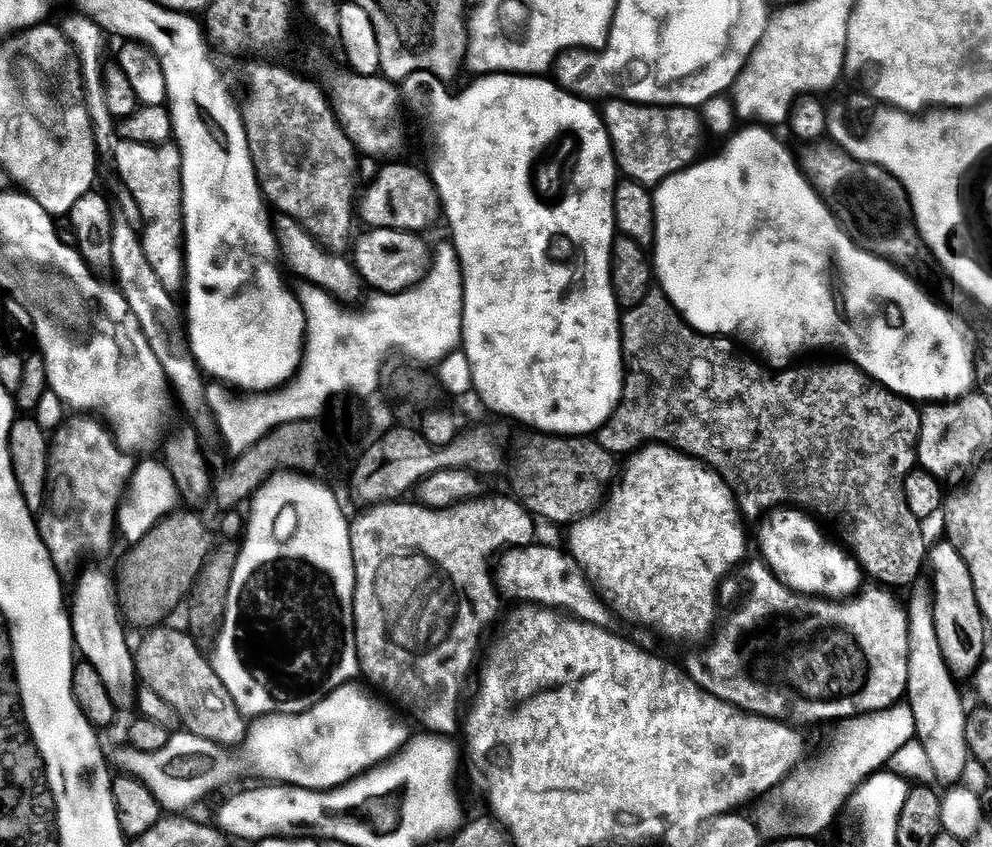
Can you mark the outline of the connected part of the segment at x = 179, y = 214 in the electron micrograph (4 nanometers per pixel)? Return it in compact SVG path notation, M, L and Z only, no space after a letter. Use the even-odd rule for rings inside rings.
M120 140L116 148L116 172L132 195L140 216L144 219L142 234L148 237L148 250L143 253L158 282L171 285L175 276L186 272L184 243L184 187L182 186L182 158L180 147L174 142L139 144L138 141Z

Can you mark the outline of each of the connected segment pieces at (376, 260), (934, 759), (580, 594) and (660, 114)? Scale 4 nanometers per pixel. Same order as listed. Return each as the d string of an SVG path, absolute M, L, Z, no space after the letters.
M374 228L355 241L354 265L361 281L377 293L400 293L420 285L429 272L430 244L415 232L400 232L397 228Z
M938 634L932 636L932 644L924 644L924 648L932 648L928 656L916 656L916 660L908 660L908 664L916 664L916 672L908 672L908 689L906 696L911 701L911 708L916 723L916 737L925 748L935 779L941 780L944 786L952 786L964 776L970 765L970 753L966 742L966 718L968 712L960 701L957 681L949 674L947 664L940 650Z
M533 542L522 548L506 548L499 553L500 565L494 568L494 586L510 600L525 600L528 606L543 606L573 614L575 619L602 626L607 623L607 605L599 599L587 577L575 561L541 542Z
M613 98L603 105L604 125L608 128L608 136L612 140L612 151L616 153L616 167L624 172L634 184L655 186L666 178L692 167L701 159L700 151L704 148L706 124L701 113L695 108L678 108L675 106L653 106L651 104L633 104L631 100Z

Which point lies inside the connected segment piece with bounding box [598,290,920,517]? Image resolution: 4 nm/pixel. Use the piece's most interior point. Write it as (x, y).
(784, 434)

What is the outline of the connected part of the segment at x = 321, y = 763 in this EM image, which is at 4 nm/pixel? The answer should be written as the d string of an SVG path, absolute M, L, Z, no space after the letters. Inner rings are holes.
M349 682L334 689L325 700L316 700L296 715L253 719L242 741L245 766L280 786L323 790L337 788L394 756L407 743L410 731L392 717L393 709L387 703L379 704L371 691L363 692L357 684Z

